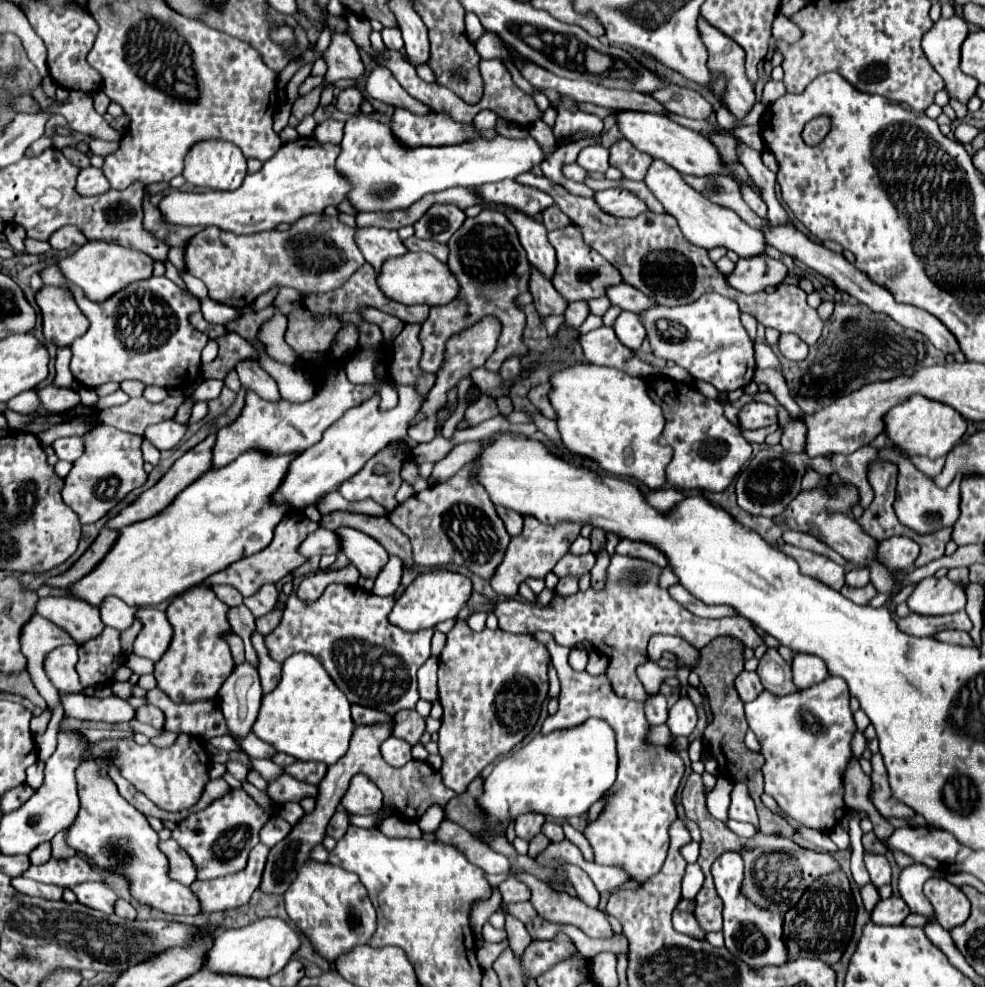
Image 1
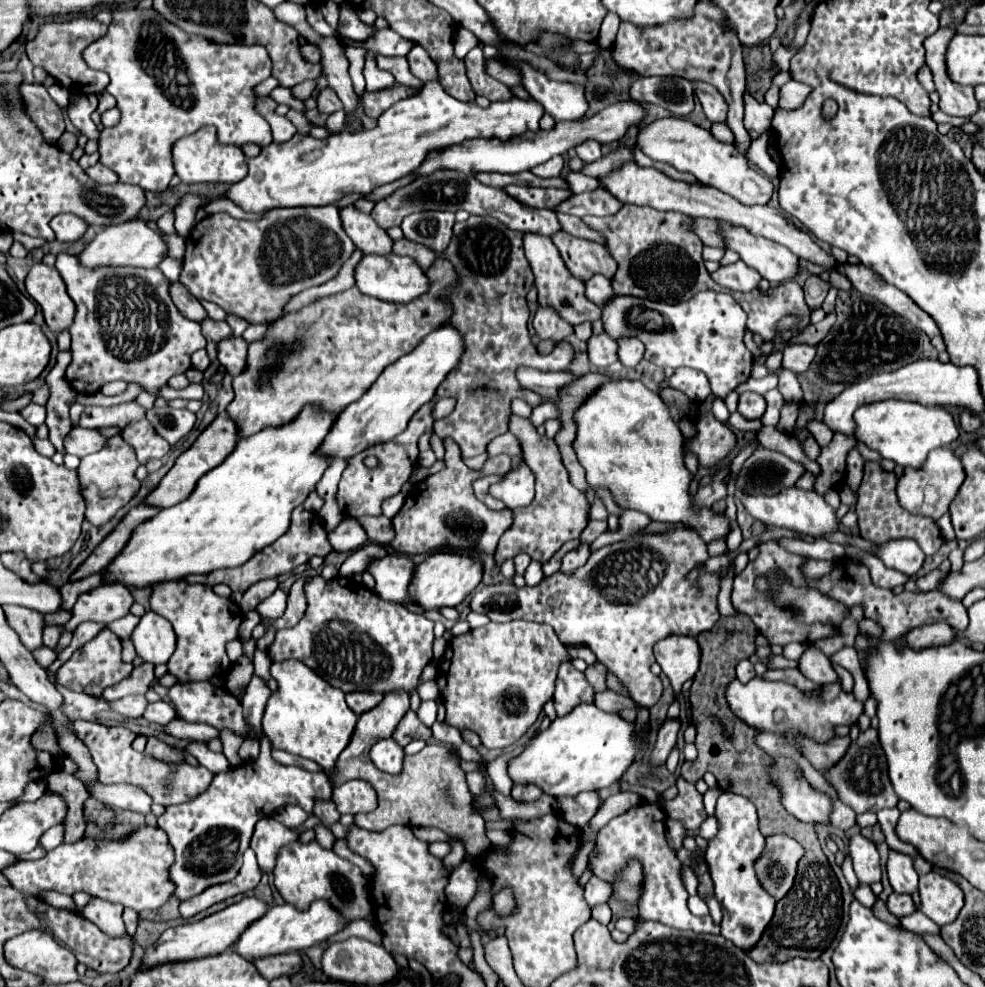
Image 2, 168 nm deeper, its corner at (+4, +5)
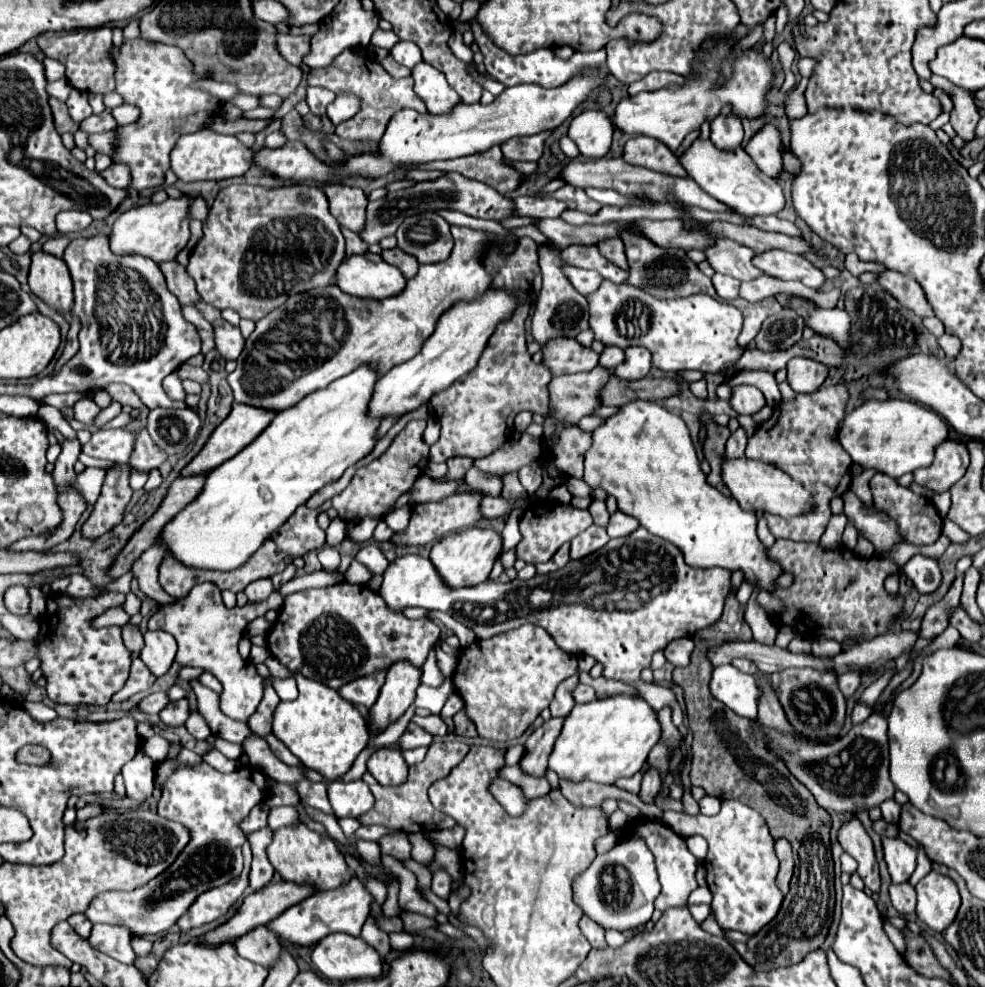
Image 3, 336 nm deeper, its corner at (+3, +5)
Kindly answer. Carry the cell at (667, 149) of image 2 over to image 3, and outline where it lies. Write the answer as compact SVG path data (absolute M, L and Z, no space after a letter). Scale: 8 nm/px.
M696 138L690 144L690 148L680 154L678 160L686 168L688 176L692 176L706 194L744 216L766 216L776 214L784 208L780 184L776 180L770 180L770 176L766 176L764 172L760 172L760 168L752 162L752 158L746 154L742 146L734 148L734 152L722 152L720 148L714 148L714 144L710 144L710 138Z

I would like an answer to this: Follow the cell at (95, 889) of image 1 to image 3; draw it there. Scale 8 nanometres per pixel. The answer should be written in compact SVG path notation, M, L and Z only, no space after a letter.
M94 924L92 926L92 934L90 934L90 944L124 962L124 964L132 964L134 962L134 950L132 950L132 944L130 944L130 932L126 932L126 928L122 926L116 926L116 924Z

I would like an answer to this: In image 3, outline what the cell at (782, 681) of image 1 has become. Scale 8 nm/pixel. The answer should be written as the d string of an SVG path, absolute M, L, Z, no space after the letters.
M786 668L786 672L776 672L770 676L772 688L780 698L782 708L794 730L808 738L838 736L846 718L846 700L836 684L836 674L814 672L814 668Z

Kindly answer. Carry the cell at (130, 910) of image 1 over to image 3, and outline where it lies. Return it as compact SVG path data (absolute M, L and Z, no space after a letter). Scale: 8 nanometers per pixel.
M132 936L132 946L134 946L134 952L138 956L146 956L152 948L152 940L148 938L140 938L140 936Z

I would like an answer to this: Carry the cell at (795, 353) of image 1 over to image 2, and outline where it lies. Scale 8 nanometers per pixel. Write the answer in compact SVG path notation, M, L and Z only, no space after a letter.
M793 344L793 346L783 350L783 368L793 372L793 374L803 374L803 372L809 370L813 358L815 358L813 346Z

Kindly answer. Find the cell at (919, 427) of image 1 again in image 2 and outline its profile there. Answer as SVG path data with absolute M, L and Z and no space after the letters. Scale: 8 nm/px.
M883 400L883 402L871 402L861 406L855 412L855 440L857 444L867 446L869 450L875 450L881 454L881 458L895 462L897 466L911 466L921 468L927 460L927 454L933 448L949 446L957 440L959 430L953 420L953 416L939 406L923 406L917 402L903 402L903 400Z

